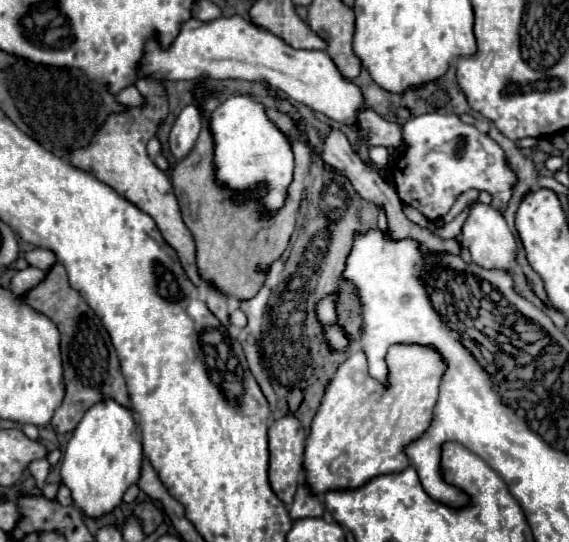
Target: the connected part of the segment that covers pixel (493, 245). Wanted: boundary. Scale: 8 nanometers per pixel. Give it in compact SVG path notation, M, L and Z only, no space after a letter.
M478 200L468 202L466 208L468 208L468 218L464 220L464 224L462 224L462 232L460 232L460 236L458 236L460 244L466 246L466 248L470 250L472 260L474 260L476 264L480 264L482 268L502 268L502 270L508 270L508 272L512 274L512 270L510 270L510 260L516 258L516 240L514 240L514 236L512 236L508 224L506 224L502 212L500 212L498 208L494 208L494 206L490 206L490 204L482 204L482 202L478 202Z

